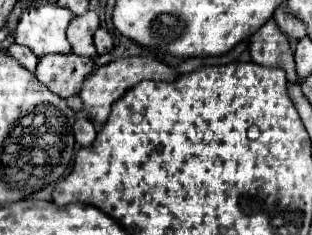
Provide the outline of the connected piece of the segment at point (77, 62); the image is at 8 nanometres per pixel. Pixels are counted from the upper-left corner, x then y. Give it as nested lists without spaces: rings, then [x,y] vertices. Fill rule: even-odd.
[[[74,53],[46,55],[38,61],[36,77],[52,93],[60,97],[72,97],[80,93],[84,79],[94,71],[94,61]]]

